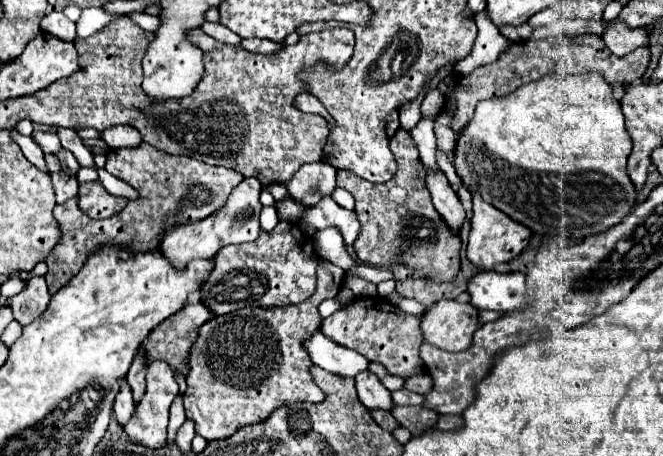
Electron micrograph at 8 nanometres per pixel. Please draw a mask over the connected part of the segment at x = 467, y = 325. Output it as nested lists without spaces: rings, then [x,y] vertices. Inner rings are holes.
[[[442,299],[420,317],[424,341],[444,351],[464,351],[478,329],[478,309],[456,299]]]

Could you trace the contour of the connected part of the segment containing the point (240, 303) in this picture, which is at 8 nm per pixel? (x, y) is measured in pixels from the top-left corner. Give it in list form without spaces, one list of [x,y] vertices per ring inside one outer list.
[[[278,221],[272,231],[260,229],[258,239],[228,245],[218,251],[214,269],[200,289],[202,303],[216,315],[232,313],[242,307],[276,307],[306,301],[316,289],[318,255],[310,237],[288,221]]]

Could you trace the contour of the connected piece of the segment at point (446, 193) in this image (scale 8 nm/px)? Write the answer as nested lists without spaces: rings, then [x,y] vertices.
[[[422,165],[422,169],[424,169],[424,181],[426,181],[426,187],[432,195],[436,211],[444,217],[444,221],[448,221],[448,225],[452,229],[458,231],[464,217],[466,217],[466,211],[460,205],[460,199],[458,199],[456,191],[452,189],[448,177],[442,171],[428,169],[426,165]]]

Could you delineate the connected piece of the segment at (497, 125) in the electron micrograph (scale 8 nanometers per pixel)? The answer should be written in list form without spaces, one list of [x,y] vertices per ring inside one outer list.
[[[586,73],[586,75],[546,75],[538,81],[532,81],[524,87],[518,87],[514,93],[500,97],[500,99],[490,99],[490,101],[482,101],[480,105],[476,105],[476,113],[470,119],[470,123],[462,129],[462,133],[456,139],[456,147],[454,147],[454,169],[458,173],[458,177],[474,191],[480,193],[480,197],[494,205],[496,209],[504,211],[508,217],[512,217],[514,221],[526,225],[528,229],[532,229],[538,235],[564,235],[566,239],[574,237],[574,239],[584,239],[586,235],[592,233],[600,233],[616,223],[620,223],[620,219],[632,209],[634,201],[636,201],[636,191],[634,185],[626,173],[626,159],[630,155],[632,149],[632,141],[624,129],[624,115],[620,109],[620,103],[614,99],[612,95],[612,85],[606,83],[604,77],[600,77],[598,73]]]

